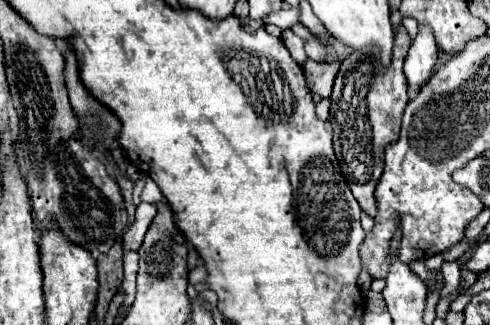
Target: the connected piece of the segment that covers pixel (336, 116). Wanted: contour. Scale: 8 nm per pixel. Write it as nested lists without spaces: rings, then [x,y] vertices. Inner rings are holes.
[[[400,26],[388,68],[380,64],[380,52],[376,52],[376,48],[362,48],[360,52],[352,50],[340,64],[330,96],[332,104],[328,120],[334,134],[334,152],[354,198],[370,216],[376,216],[374,188],[384,170],[384,148],[398,140],[402,112],[408,104],[408,82],[404,80],[402,64],[410,44],[412,40],[406,28]]]

